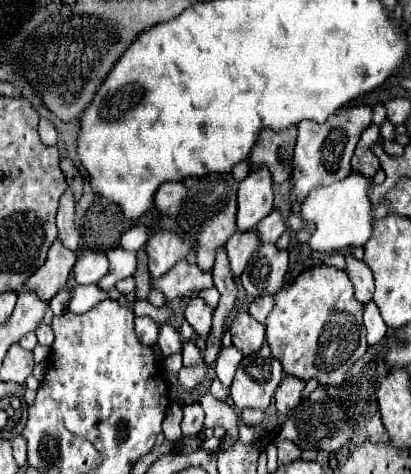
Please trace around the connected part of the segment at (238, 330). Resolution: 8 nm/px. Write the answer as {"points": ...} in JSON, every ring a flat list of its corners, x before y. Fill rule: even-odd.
{"points":[[237,313,229,327,229,333,233,337,233,345,243,355,255,353,265,343,265,325,257,323,253,317,249,317,249,313]]}

